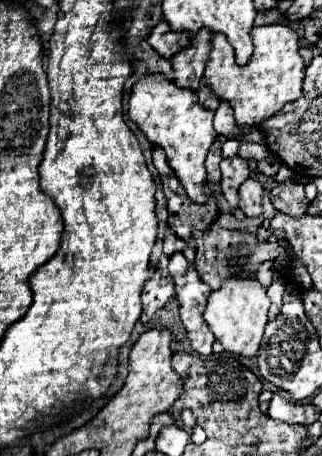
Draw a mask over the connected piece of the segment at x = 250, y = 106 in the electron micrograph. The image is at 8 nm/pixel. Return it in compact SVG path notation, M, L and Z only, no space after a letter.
M261 25L251 29L255 51L247 65L237 65L235 51L229 43L223 43L223 33L213 35L211 53L205 63L205 83L211 91L229 101L239 125L259 125L263 119L275 115L285 103L295 101L301 95L301 83L305 75L305 63L299 51L299 33L289 25Z

